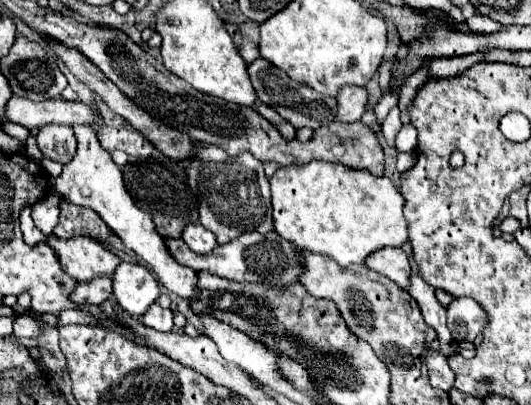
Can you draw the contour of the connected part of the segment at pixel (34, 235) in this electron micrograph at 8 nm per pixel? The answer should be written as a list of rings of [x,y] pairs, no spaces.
[[[25,206],[19,214],[19,222],[21,222],[21,230],[23,230],[23,238],[29,242],[29,244],[37,244],[37,242],[45,242],[47,236],[35,228],[33,220],[31,220],[31,206]]]

